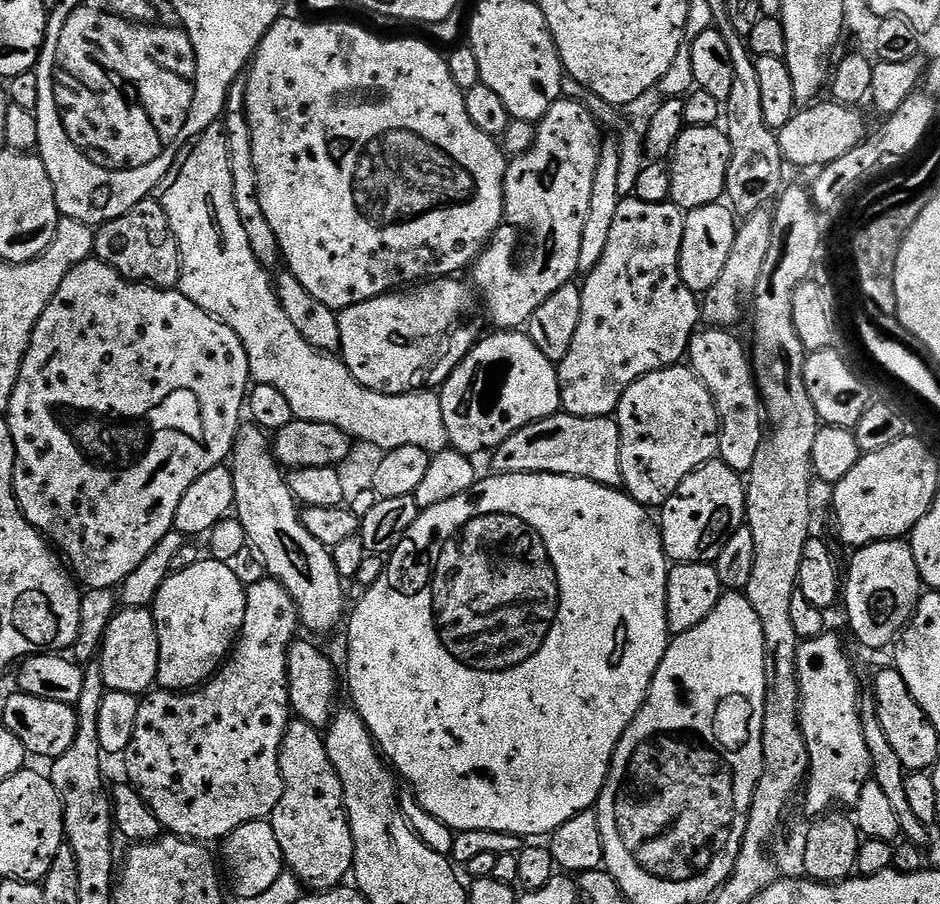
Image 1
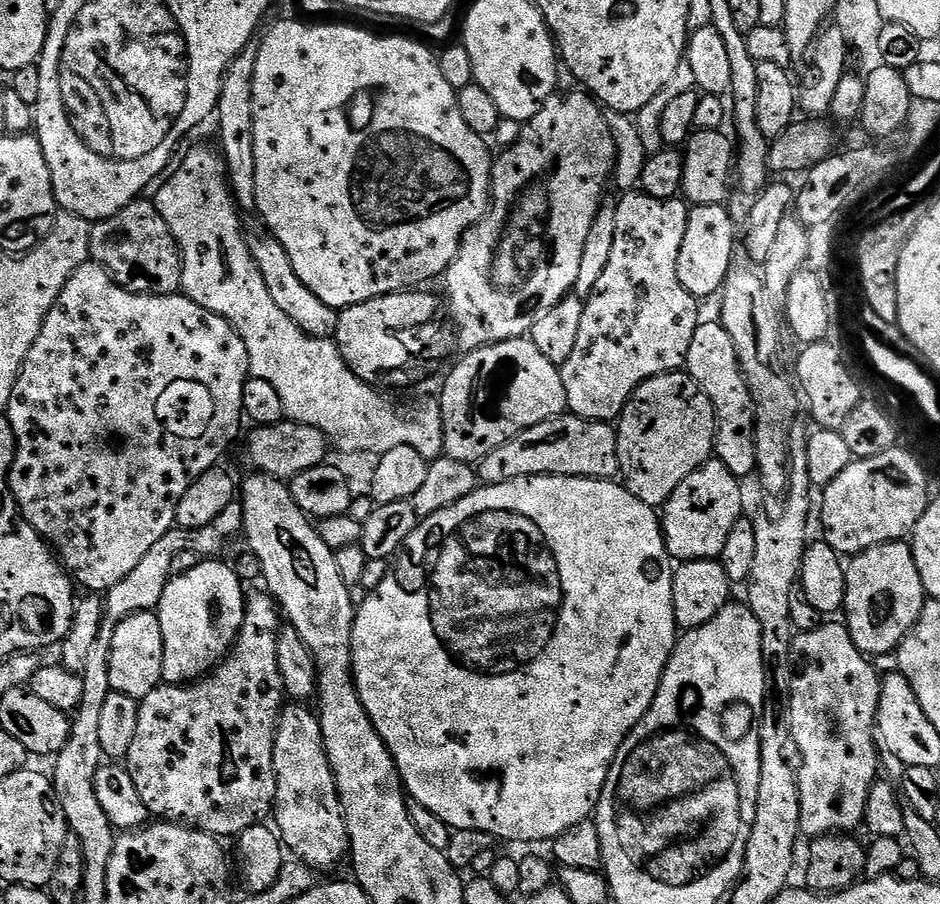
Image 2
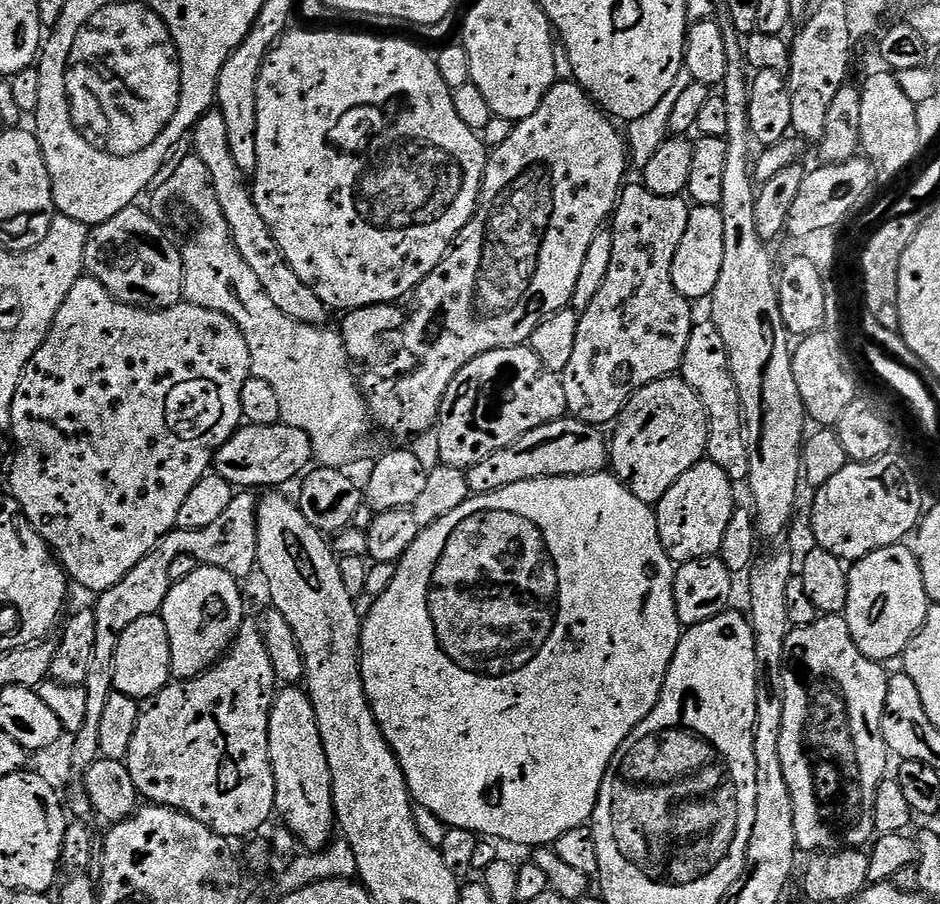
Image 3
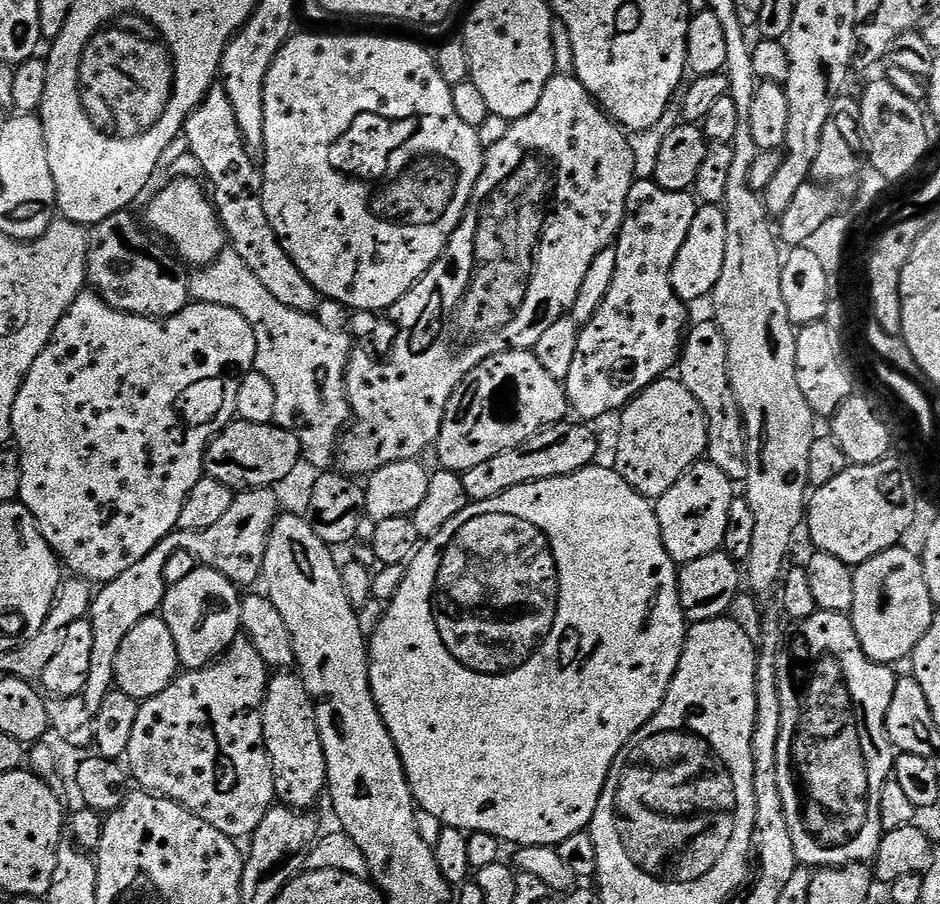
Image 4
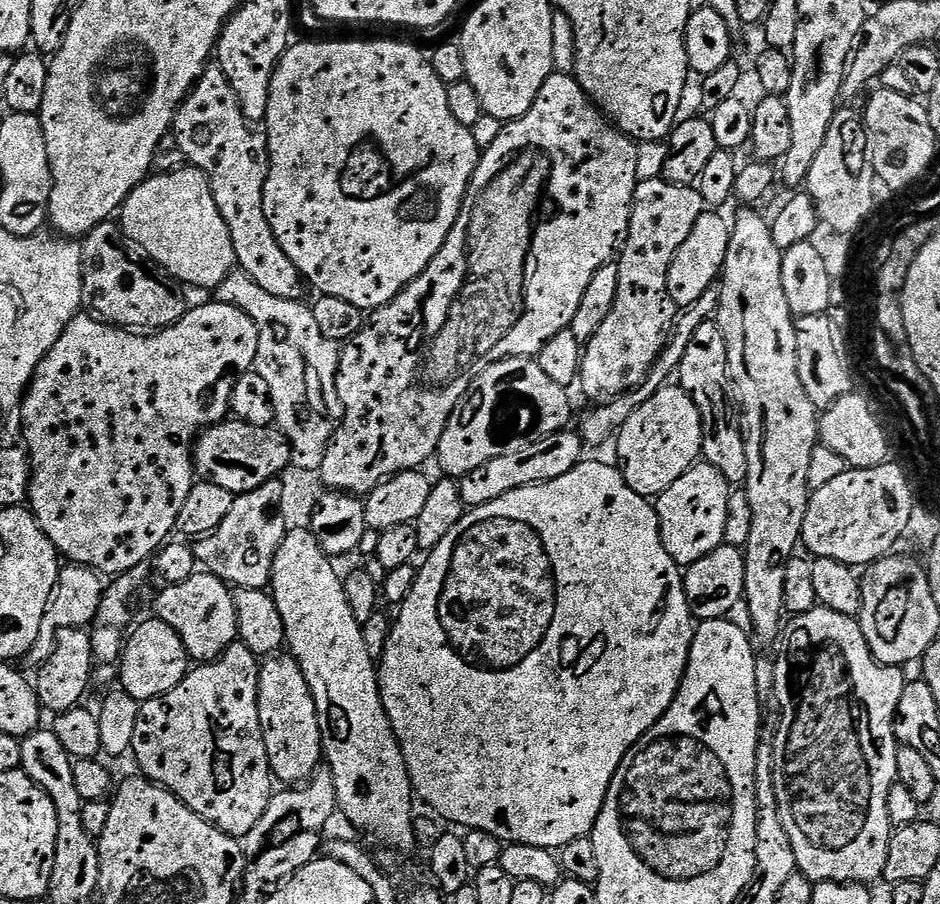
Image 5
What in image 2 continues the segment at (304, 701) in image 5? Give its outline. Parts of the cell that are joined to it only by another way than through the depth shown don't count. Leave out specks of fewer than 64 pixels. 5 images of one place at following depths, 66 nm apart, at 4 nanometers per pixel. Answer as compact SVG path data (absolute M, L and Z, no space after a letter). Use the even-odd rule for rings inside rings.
M292 702L281 711L274 738L274 774L276 775L275 831L280 843L306 866L323 870L345 863L350 852L342 802L326 754L320 729L320 717L300 702Z

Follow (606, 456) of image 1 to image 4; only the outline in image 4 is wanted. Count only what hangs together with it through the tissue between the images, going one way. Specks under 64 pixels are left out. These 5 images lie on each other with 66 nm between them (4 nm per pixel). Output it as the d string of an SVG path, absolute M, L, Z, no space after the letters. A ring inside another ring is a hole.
M568 423L551 424L549 428L543 428L526 442L502 454L494 454L494 458L481 462L479 466L474 466L474 470L463 472L462 486L466 486L469 501L494 498L519 484L528 484L532 480L549 480L559 476L569 476L589 467L595 461L592 459L595 458L600 444L596 441L595 434L588 429L591 427L587 423Z

